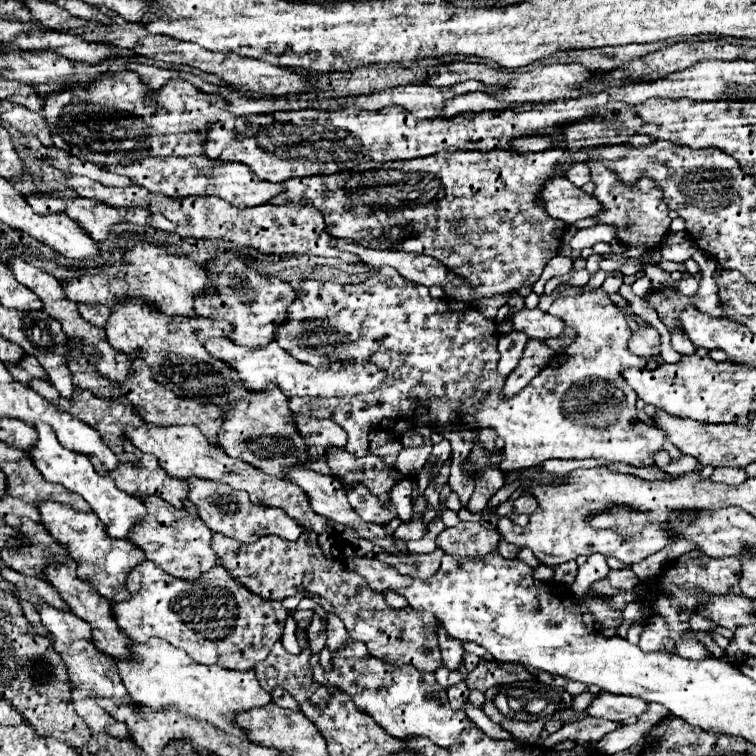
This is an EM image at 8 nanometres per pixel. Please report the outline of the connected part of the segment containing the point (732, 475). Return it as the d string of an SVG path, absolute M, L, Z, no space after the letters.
M714 468L712 480L716 482L724 482L724 484L742 484L748 480L744 470L736 470L736 468Z

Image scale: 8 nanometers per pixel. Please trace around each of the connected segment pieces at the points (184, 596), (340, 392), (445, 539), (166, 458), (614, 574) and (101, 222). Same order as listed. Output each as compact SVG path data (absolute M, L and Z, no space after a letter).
M144 560L128 574L126 590L132 598L124 602L112 602L112 616L130 640L148 642L150 638L162 638L172 646L184 648L200 664L216 664L230 670L250 670L256 662L264 660L274 642L282 638L288 618L288 608L284 608L282 602L270 602L260 600L260 596L252 596L252 592L248 592L242 584L236 584L236 580L232 580L222 566L210 568L196 580L176 580L176 576L168 576L166 572L160 572L156 564Z
M210 338L204 342L206 352L238 370L242 386L246 390L266 388L268 384L276 384L288 398L290 396L322 396L322 398L350 398L358 394L368 394L372 388L384 380L384 372L374 364L330 364L328 368L312 368L310 364L300 364L294 356L288 356L276 342L262 348L236 346L228 338Z
M460 522L458 526L440 532L436 544L446 554L482 558L494 552L498 540L500 540L498 530L486 530L480 526L480 522Z
M142 424L140 428L124 428L124 432L138 450L156 454L160 466L174 478L184 480L188 476L198 476L204 480L226 482L232 488L246 490L254 504L282 508L306 530L322 532L330 524L324 516L320 516L320 514L312 512L312 508L308 508L308 500L306 500L304 492L300 492L300 488L296 488L296 484L276 478L276 476L268 476L268 474L252 468L250 464L244 464L242 460L232 460L230 456L224 456L224 452L220 452L218 446L210 444L208 438L196 426L190 426L190 424L186 424L186 426L182 426L182 424L174 424L174 426Z
M622 568L622 570L610 570L608 572L608 580L612 586L616 588L622 588L622 590L630 590L638 584L638 578L636 574L630 570L630 568Z
M62 198L57 212L66 212L96 242L106 240L112 224L122 222L116 208L88 198Z

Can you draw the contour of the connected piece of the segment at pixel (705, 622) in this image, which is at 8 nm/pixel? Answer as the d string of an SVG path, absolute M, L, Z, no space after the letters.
M692 616L692 620L690 620L690 626L692 626L692 630L694 630L694 632L711 632L717 625L707 618Z

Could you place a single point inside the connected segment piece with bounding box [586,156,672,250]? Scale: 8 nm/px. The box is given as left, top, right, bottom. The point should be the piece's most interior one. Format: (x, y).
(641, 218)

